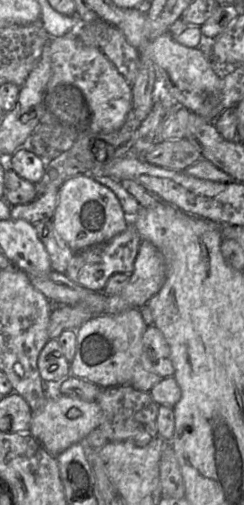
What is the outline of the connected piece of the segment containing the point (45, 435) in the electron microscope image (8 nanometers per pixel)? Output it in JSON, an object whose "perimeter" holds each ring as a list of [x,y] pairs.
{"perimeter":[[[57,382],[46,383],[46,402],[37,411],[34,411],[30,434],[54,457],[57,457],[63,451],[76,443],[83,443],[85,438],[102,423],[102,409],[97,402],[89,402],[61,394],[53,385]]]}

